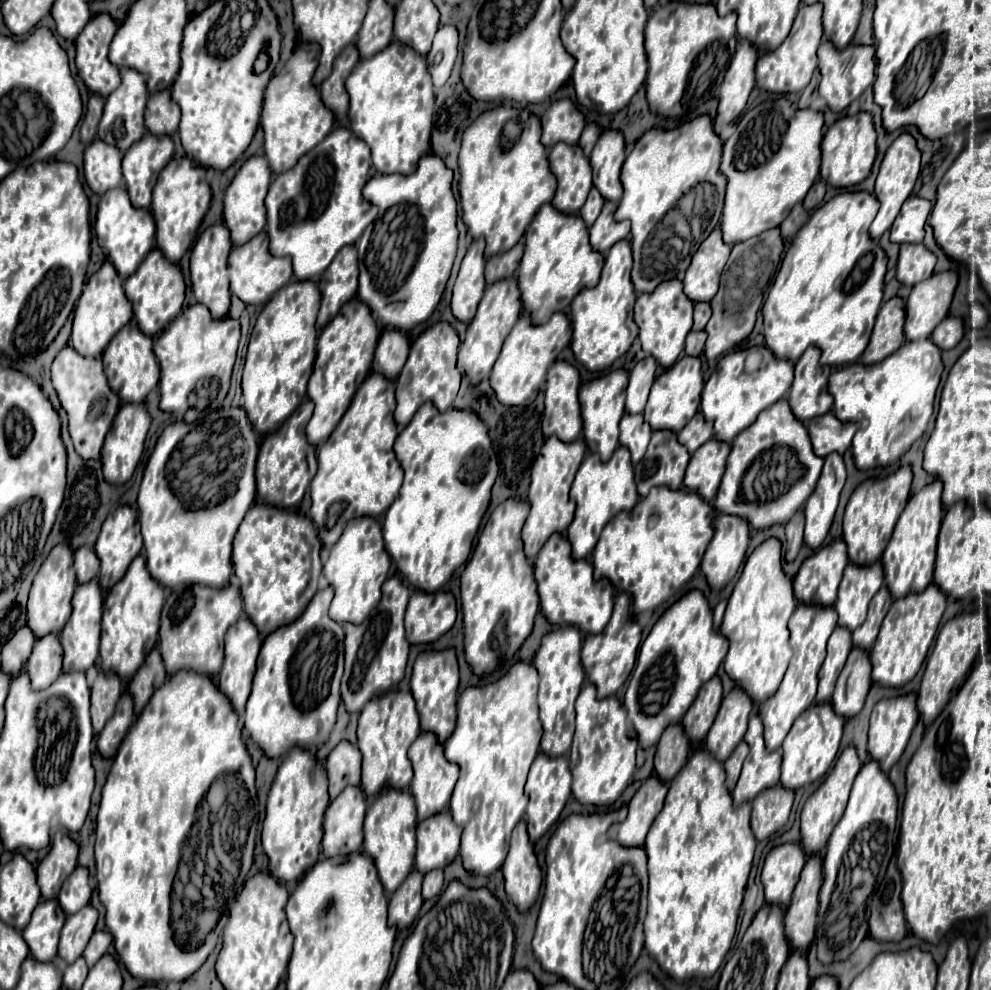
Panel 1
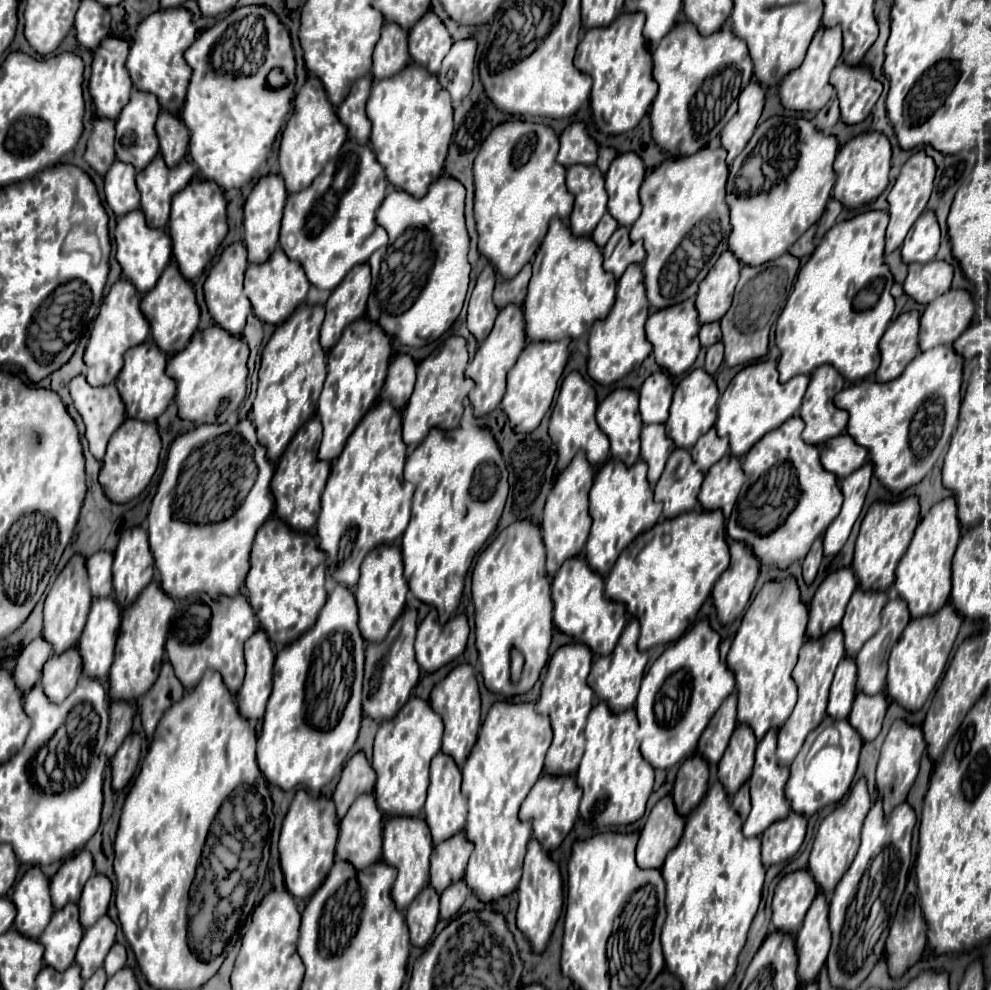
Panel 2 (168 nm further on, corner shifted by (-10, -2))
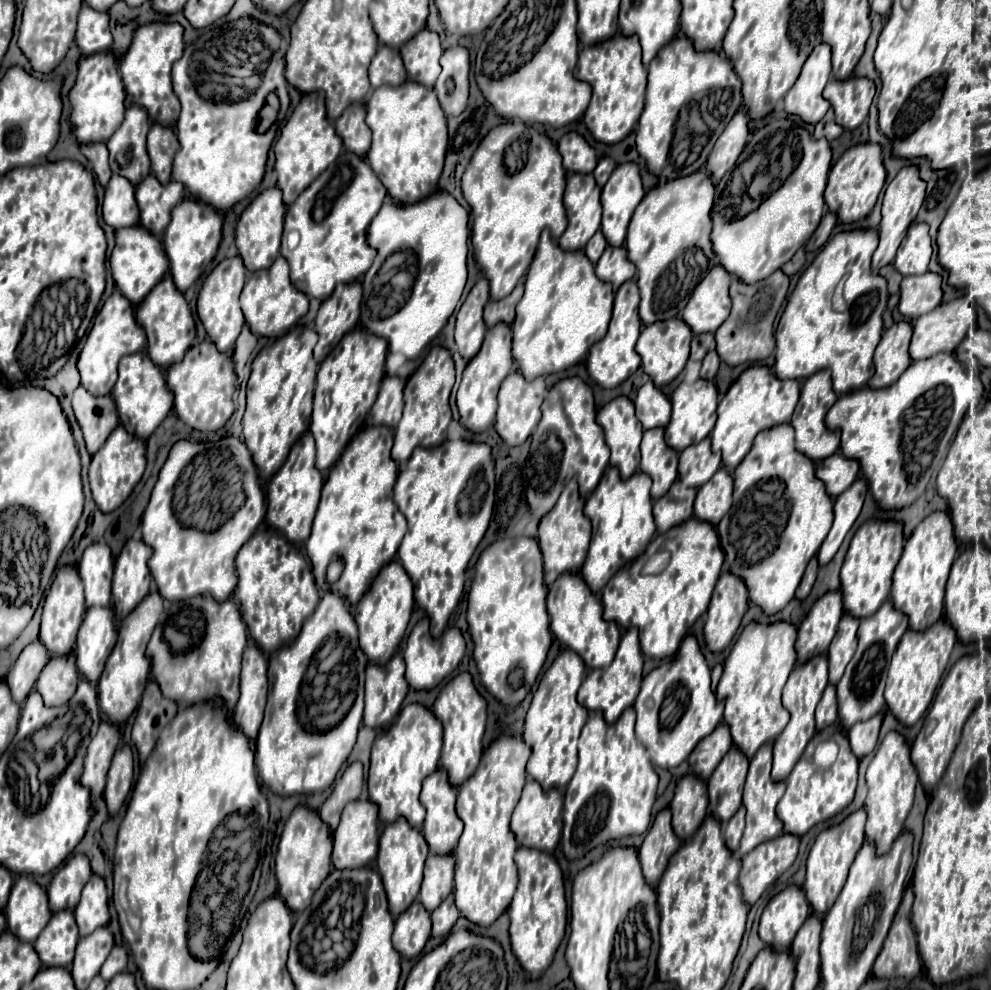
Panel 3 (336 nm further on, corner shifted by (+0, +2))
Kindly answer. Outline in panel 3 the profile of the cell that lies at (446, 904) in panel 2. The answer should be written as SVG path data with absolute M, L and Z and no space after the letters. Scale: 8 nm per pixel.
M450 894L450 896L432 912L432 936L446 938L446 936L452 932L458 916L460 916L460 912L458 912L458 908L456 908L456 904L454 904L454 896Z

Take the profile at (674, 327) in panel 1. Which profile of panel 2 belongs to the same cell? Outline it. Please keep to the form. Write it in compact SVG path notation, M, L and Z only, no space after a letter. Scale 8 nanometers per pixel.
M684 300L680 304L656 310L646 320L646 338L654 346L656 362L662 368L666 368L672 376L680 376L692 368L692 364L700 352L698 330L700 330L700 320L698 320L698 312L696 312L696 306L692 300Z

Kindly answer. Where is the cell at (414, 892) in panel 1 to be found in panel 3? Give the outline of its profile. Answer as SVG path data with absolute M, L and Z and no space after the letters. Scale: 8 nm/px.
M416 900L404 914L398 916L394 924L394 936L392 936L394 948L406 960L412 960L424 950L430 938L430 930L432 930L430 912Z

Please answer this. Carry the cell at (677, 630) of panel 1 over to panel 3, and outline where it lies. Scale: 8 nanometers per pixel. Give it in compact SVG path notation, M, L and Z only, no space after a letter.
M686 636L676 656L652 670L636 698L636 734L650 750L650 758L660 768L674 768L684 762L700 740L710 736L722 722L722 704L710 686L710 668L694 636Z

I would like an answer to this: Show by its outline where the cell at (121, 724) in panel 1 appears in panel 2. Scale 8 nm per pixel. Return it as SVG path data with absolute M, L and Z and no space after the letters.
M130 732L130 736L122 742L118 752L110 758L114 790L122 790L128 784L128 780L134 776L138 760L140 760L140 742L142 742L140 734Z

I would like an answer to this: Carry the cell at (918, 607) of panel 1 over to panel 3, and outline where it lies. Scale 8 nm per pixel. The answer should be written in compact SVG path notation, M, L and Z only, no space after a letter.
M938 620L934 626L930 626L924 632L908 630L900 640L890 662L884 698L888 712L894 714L896 720L900 720L904 726L914 726L920 718L924 718L942 682L956 640L958 640L956 632L946 620Z

